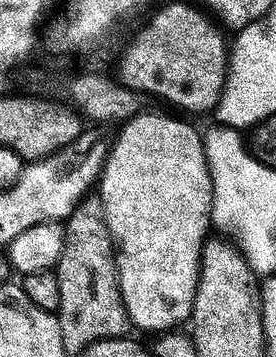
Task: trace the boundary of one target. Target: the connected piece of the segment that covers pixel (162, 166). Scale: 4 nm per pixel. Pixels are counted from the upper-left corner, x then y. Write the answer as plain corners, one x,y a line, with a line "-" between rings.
159,115
152,123
139,123
131,121
126,124
123,136
114,141
110,148
110,158
107,160
101,180
101,196
105,211
108,213
108,225
117,248
119,265
120,291
123,294
124,308
132,328
139,331
155,331
154,333
171,333
184,322
190,320
195,308
197,285
199,284
199,271
203,268
203,246
207,244
209,232
212,230
212,211
214,209
214,181
211,179
211,169
207,164
204,136
187,123
179,119
170,119
167,115

